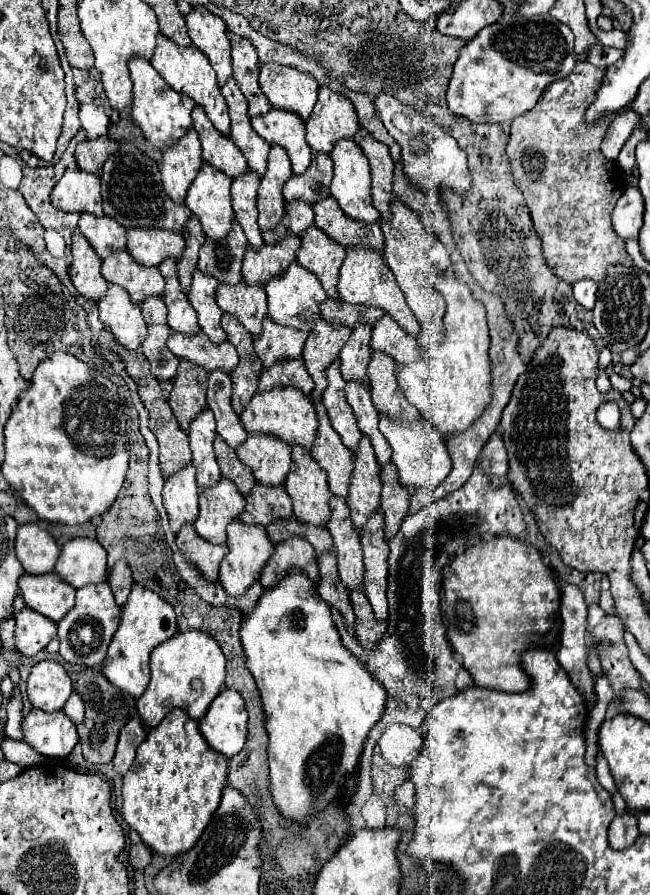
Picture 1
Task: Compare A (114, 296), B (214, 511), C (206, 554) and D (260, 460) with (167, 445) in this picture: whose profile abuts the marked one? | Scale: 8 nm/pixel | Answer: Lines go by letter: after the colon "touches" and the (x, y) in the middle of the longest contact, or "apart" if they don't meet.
A: touches (120, 342)
B: apart
C: apart
D: apart

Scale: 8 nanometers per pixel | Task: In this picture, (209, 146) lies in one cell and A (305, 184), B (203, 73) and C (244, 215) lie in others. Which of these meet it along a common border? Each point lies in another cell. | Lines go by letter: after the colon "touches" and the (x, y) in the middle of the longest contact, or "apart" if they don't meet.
A: apart
B: touches (210, 120)
C: touches (240, 174)

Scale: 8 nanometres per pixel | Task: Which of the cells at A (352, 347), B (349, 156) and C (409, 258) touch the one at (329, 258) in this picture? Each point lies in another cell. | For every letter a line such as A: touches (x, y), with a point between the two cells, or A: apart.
A: apart
B: apart
C: apart

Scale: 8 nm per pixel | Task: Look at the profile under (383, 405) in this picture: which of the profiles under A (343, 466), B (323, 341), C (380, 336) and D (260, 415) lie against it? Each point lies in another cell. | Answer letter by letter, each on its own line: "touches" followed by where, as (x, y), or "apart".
A: apart
B: apart
C: touches (387, 354)
D: apart

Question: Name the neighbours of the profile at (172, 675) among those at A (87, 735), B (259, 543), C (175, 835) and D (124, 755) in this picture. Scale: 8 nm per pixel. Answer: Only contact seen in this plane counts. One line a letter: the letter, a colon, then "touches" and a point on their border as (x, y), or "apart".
A: touches (136, 707)
B: apart
C: touches (170, 711)
D: touches (143, 722)

